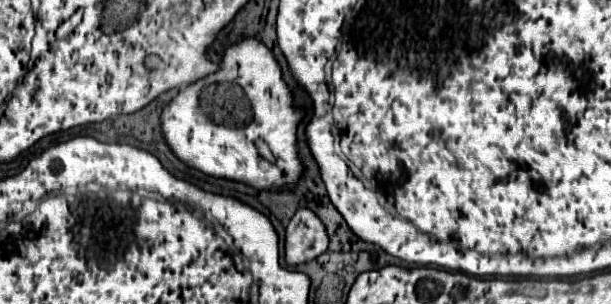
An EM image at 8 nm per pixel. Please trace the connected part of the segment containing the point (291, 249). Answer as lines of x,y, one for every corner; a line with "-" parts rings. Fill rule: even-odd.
300,208
286,226
286,264
298,266
310,262
324,254
328,248
328,234
320,218
308,210

